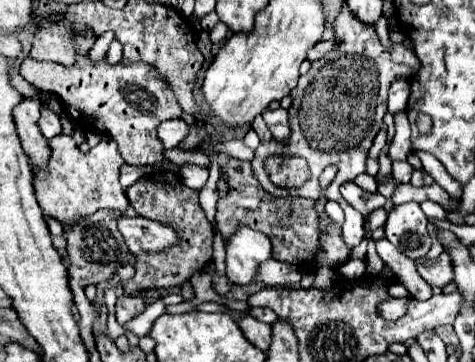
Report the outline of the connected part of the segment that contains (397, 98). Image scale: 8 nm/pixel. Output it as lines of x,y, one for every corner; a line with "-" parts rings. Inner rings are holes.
395,80
393,86
389,88
389,112
395,116
399,112
407,110
407,100
409,100
409,82
407,80

